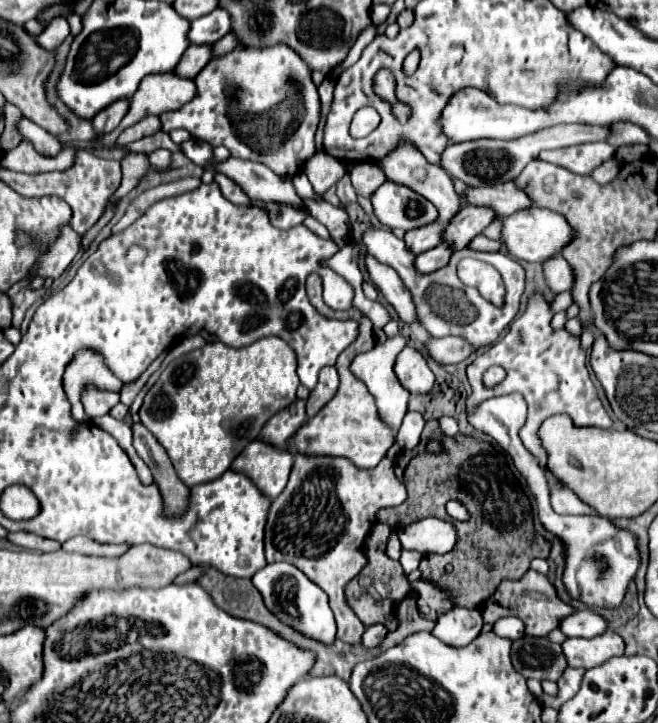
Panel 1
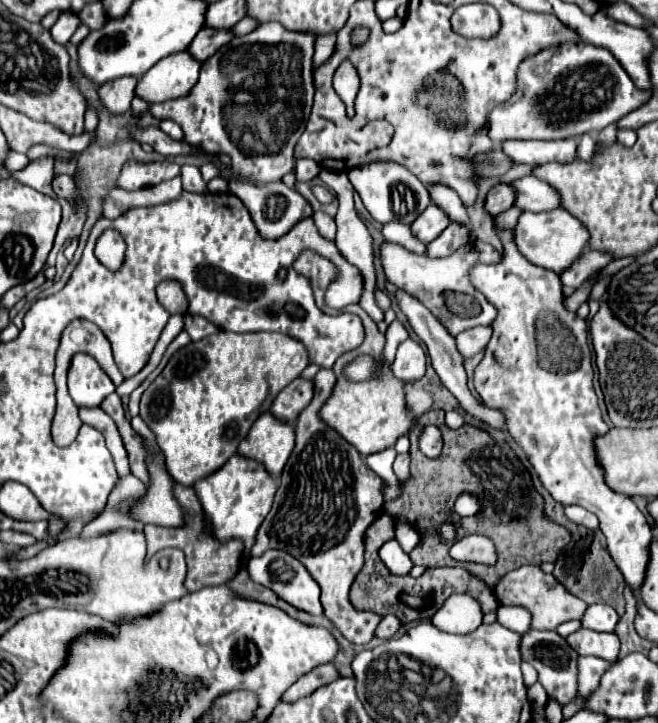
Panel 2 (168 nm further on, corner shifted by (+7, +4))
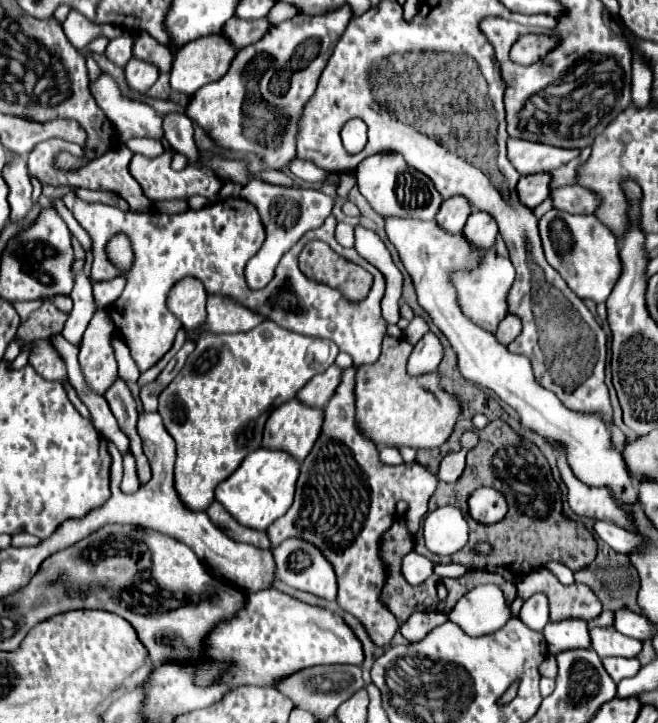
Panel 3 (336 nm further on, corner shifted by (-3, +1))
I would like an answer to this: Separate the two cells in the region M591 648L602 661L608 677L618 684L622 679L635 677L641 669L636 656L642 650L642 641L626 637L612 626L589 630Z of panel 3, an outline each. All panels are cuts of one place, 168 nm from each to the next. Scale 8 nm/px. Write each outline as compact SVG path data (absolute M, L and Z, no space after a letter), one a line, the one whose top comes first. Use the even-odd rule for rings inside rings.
M612 626L593 628L589 630L591 648L599 658L625 657L633 658L642 650L642 641L626 637Z
M603 657L600 658L602 661L603 668L607 672L608 677L618 684L622 679L628 679L630 677L635 677L635 674L639 673L641 669L640 661L636 657L625 658L625 657Z

